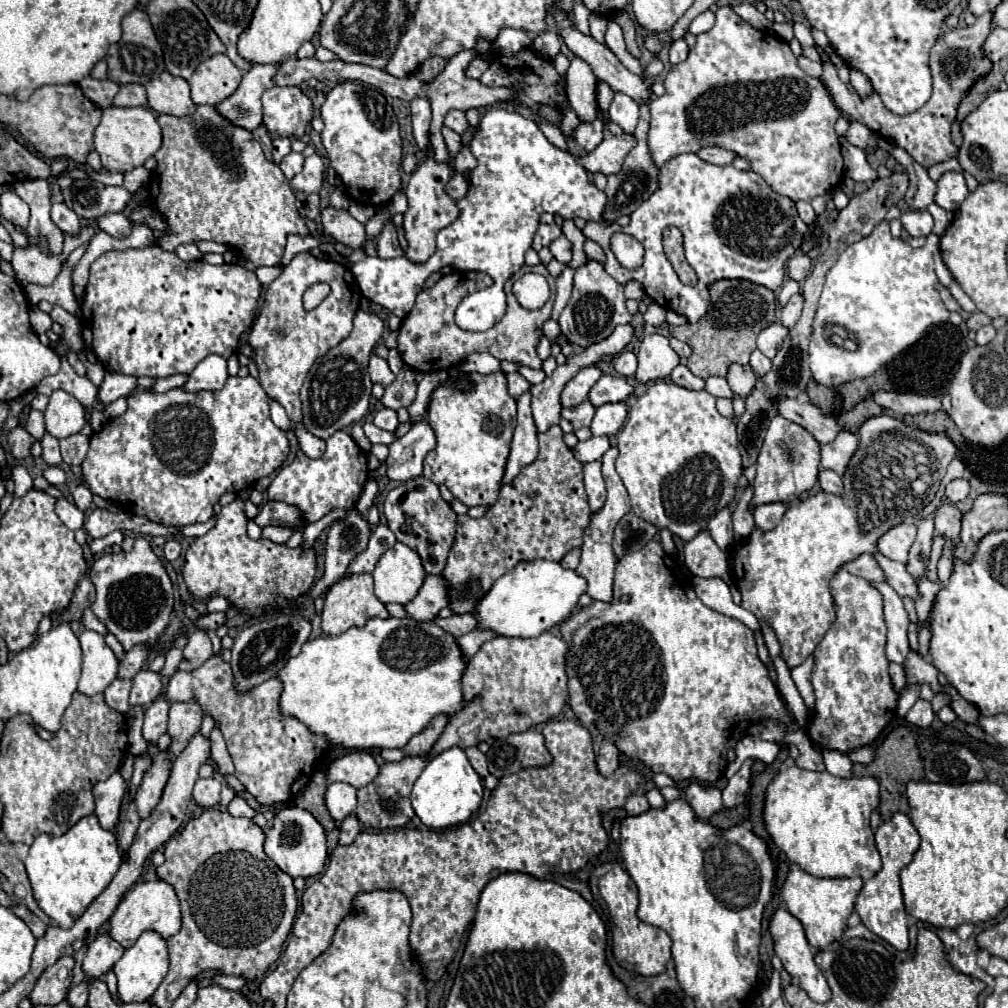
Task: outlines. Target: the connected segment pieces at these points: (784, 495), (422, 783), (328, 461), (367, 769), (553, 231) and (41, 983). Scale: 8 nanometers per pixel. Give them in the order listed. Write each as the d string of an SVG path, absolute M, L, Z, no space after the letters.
M774 417L762 451L758 455L756 461L756 479L754 479L754 499L752 505L762 505L762 503L790 503L792 499L796 499L800 493L812 489L812 485L816 483L816 475L818 475L818 467L820 465L820 443L800 425Z
M450 747L428 761L426 769L416 779L410 800L420 821L430 829L446 829L458 823L466 823L482 803L482 779L472 769L464 749Z
M336 431L326 441L326 453L320 459L310 459L304 455L304 451L298 451L296 459L290 465L282 467L278 475L272 479L268 487L268 497L272 501L296 505L300 513L304 513L304 523L316 523L334 509L352 509L366 481L368 481L366 451L362 451L348 433Z
M366 751L348 753L344 757L334 759L326 767L326 781L328 783L342 781L342 783L348 783L356 789L368 785L376 775L378 775L378 765L376 765L374 757Z
M540 225L536 235L534 235L534 243L532 243L532 249L534 251L540 251L542 247L548 247L558 235L560 235L560 227L558 225Z
M64 955L64 957L60 957L52 967L48 967L40 975L40 979L36 981L36 985L34 985L32 993L30 993L32 1005L58 1005L60 1001L66 999L70 981L60 981L56 977L56 973L58 973L60 967L72 969L74 967L74 959L70 955Z

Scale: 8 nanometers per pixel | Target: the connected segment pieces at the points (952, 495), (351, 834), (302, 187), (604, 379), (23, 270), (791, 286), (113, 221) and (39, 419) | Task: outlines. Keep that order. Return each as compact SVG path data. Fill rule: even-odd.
M954 479L946 485L946 497L952 503L960 503L968 497L968 489L970 489L970 483L966 479Z
M348 815L344 821L342 821L342 827L340 827L340 843L342 845L348 845L356 839L356 835L360 833L360 821L356 819L356 815Z
M314 153L306 157L302 171L290 181L292 191L306 191L306 193L318 193L324 181L324 163L322 159Z
M602 375L600 381L590 389L588 401L598 407L604 403L614 403L614 401L626 401L632 395L632 385L620 377L620 375Z
M87 225L80 231L78 237L64 235L65 246L60 255L46 255L38 247L28 245L28 248L15 248L11 260L16 279L22 286L34 283L36 285L52 285L60 273L60 263L65 261L78 248L80 243L90 242L95 230Z
M790 279L790 281L786 281L786 283L782 285L780 293L778 293L778 303L780 303L780 305L784 305L784 303L786 303L786 301L796 293L796 291L798 291L798 283L796 283L796 281L792 281L792 279Z
M106 213L98 219L98 227L112 237L126 237L130 233L130 221L124 213Z
M32 411L32 413L30 413L30 417L28 417L28 421L26 421L26 431L28 431L36 441L40 441L40 437L46 433L46 429L44 429L44 417L42 417L40 411Z

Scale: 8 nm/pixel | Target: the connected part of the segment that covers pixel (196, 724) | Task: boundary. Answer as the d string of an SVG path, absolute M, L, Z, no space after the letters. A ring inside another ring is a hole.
M172 703L170 705L170 721L168 721L168 735L170 735L170 747L166 749L168 755L172 755L172 759L176 759L182 751L184 745L188 745L188 741L196 735L196 731L200 731L200 723L202 723L202 713L200 713L200 705L198 703Z

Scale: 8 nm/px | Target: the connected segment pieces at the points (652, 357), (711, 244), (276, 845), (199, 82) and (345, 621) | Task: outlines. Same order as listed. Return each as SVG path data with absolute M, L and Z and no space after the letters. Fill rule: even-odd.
M662 335L644 337L636 355L638 355L638 371L636 371L638 383L666 379L672 373L672 369L680 363L668 339Z
M684 153L660 167L658 191L632 213L630 225L620 227L618 223L604 225L602 221L588 221L582 235L604 249L604 269L618 283L642 283L646 295L658 305L696 323L708 311L710 285L720 279L744 279L776 291L784 281L786 261L802 245L806 229L806 223L796 213L794 201L774 193L754 171L712 165L694 153ZM668 225L682 231L686 261L698 275L696 285L684 285L664 255L662 231ZM616 231L630 233L644 245L644 263L636 271L624 269L610 253L610 235Z
M288 807L276 813L270 831L264 839L264 853L292 879L302 877L316 877L324 871L328 849L326 849L326 833L322 825L304 809L300 807Z
M214 55L202 61L188 79L192 101L196 105L218 105L228 99L240 85L242 71L228 59L228 55Z
M358 573L340 579L336 585L330 587L324 599L324 611L322 611L322 631L328 635L340 635L348 631L350 627L364 627L368 619L386 619L390 617L386 607L376 599L374 595L374 585L372 585L372 575L370 573Z

